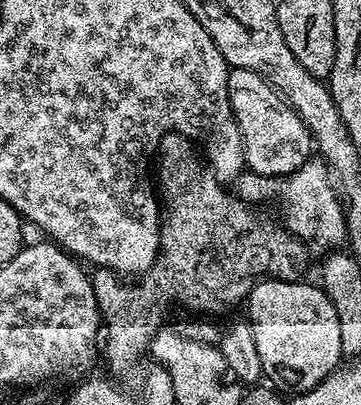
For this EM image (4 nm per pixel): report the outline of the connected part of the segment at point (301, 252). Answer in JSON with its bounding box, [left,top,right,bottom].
[90,133,310,377]

